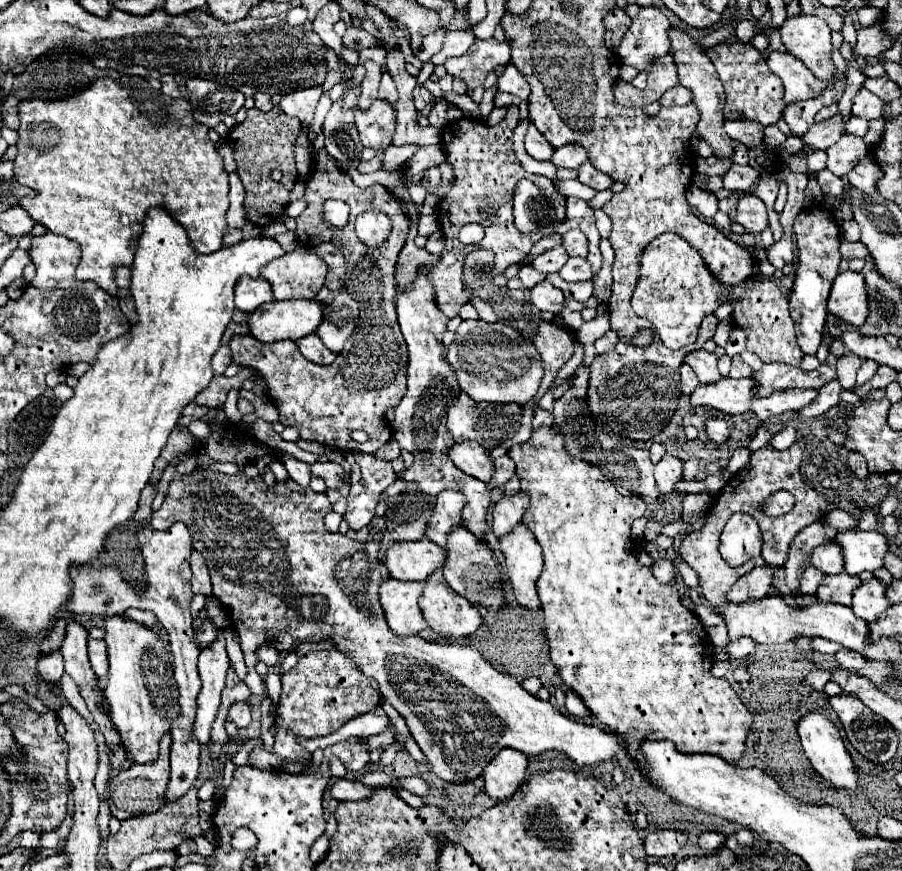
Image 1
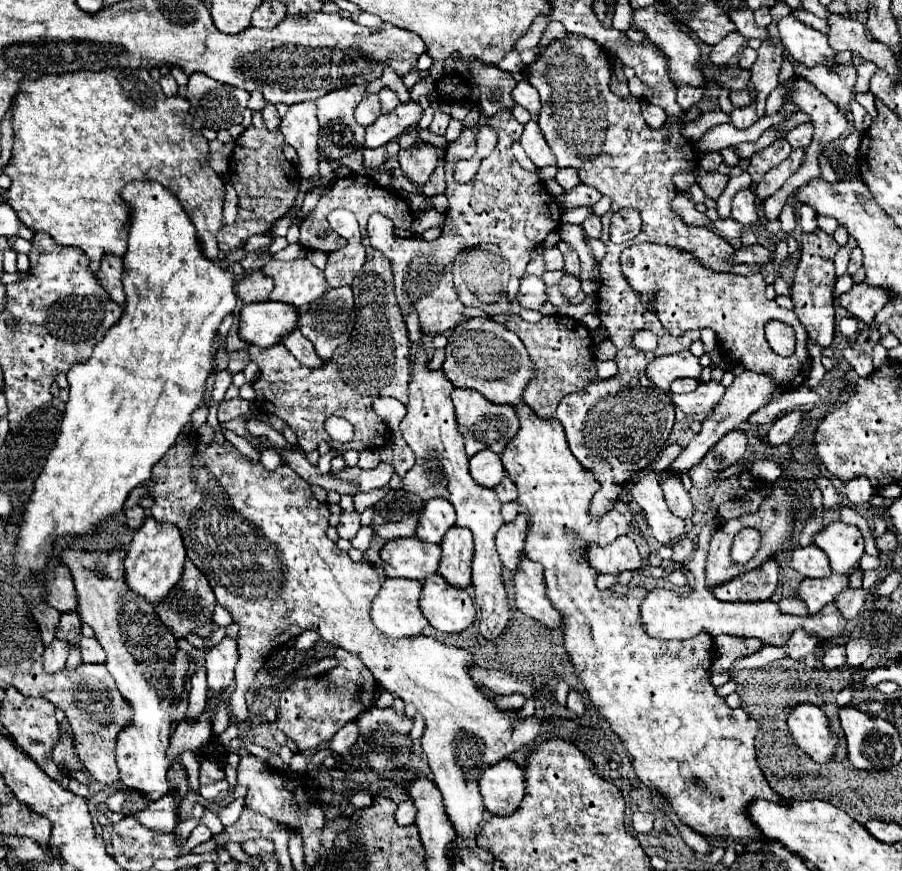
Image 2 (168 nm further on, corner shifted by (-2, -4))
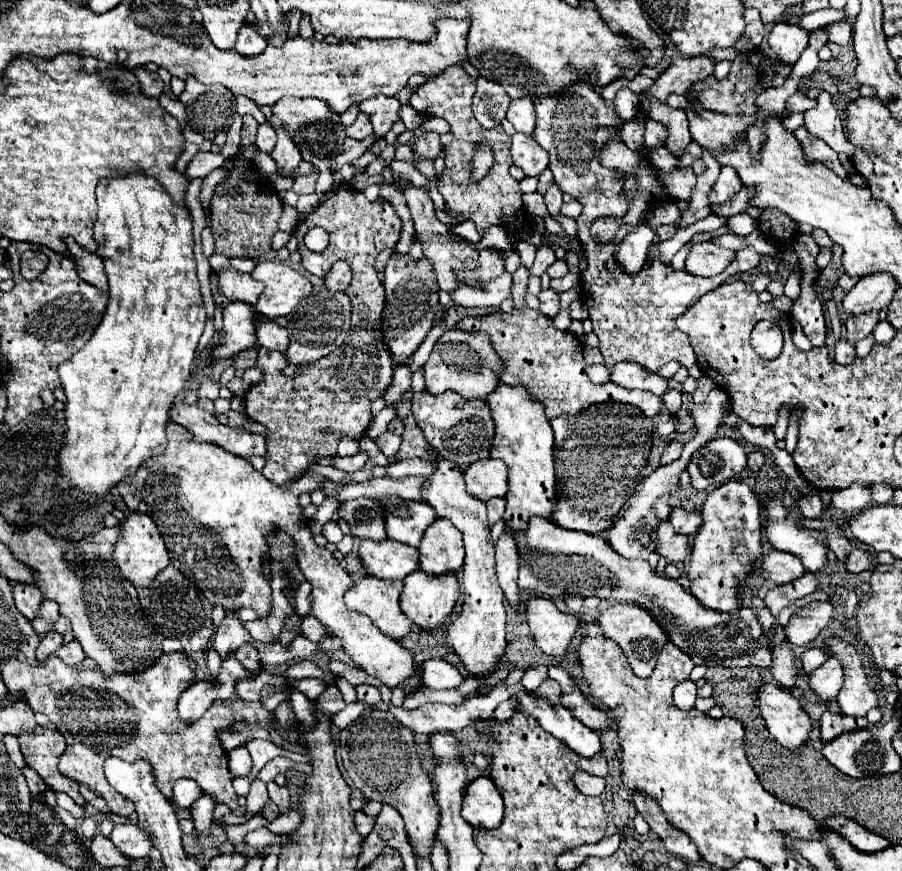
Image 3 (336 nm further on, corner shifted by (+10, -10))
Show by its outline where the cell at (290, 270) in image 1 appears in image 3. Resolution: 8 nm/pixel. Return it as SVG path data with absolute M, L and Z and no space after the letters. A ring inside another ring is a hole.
M259 262L251 276L265 284L255 308L267 318L287 316L303 298L311 296L313 292L313 284L283 262Z

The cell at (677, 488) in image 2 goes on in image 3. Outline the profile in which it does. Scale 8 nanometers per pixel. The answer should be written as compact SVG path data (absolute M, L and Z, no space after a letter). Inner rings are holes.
M675 506L669 512L669 524L675 528L675 532L689 536L695 534L695 528L699 528L699 516Z

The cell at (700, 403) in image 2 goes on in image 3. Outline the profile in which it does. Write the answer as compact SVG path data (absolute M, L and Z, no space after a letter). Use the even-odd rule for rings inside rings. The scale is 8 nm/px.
M523 308L513 310L511 314L495 312L483 318L463 316L457 324L461 330L483 330L491 336L491 344L499 358L505 364L501 374L501 382L509 386L523 386L529 396L545 406L545 416L551 420L561 414L575 414L581 408L587 408L595 402L627 402L641 408L649 418L659 416L663 408L663 400L651 392L643 390L627 390L617 384L601 384L595 386L587 372L583 360L583 346L577 336L571 332L563 332L553 326L553 320L543 316L537 310Z

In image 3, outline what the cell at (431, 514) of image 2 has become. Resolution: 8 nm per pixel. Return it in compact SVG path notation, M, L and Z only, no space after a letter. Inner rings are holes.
M387 498L379 502L387 506L387 536L409 546L419 546L425 530L437 518L435 510L427 502L407 502L399 498Z

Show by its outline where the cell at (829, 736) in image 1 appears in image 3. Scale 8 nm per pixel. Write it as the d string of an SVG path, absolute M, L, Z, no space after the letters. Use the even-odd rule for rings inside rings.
M763 686L759 692L759 708L769 734L781 746L799 750L809 740L811 718L787 688Z

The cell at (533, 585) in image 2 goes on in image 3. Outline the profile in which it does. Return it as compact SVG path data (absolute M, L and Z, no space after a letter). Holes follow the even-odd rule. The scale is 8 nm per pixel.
M531 596L523 602L525 618L537 646L553 656L565 654L569 640L575 636L577 618L561 612L553 600Z

